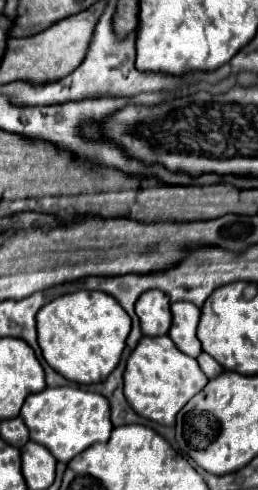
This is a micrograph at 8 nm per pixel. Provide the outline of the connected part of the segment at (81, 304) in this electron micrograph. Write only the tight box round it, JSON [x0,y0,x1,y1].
[37,291,131,383]

